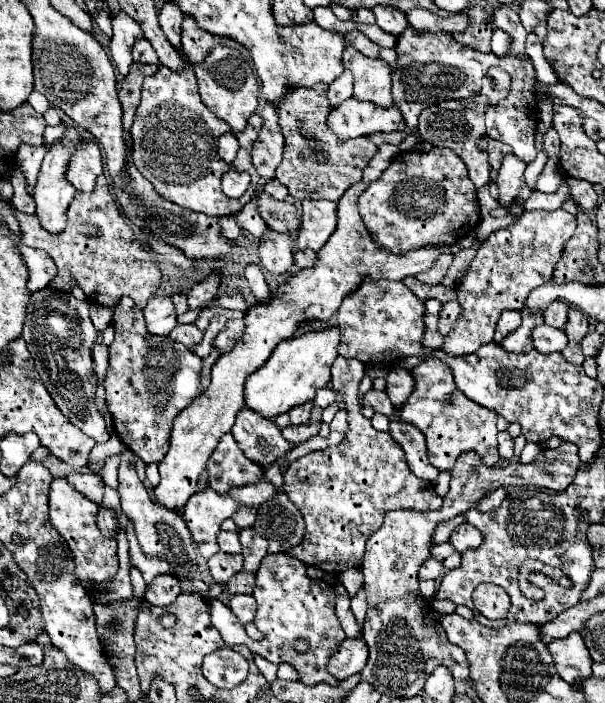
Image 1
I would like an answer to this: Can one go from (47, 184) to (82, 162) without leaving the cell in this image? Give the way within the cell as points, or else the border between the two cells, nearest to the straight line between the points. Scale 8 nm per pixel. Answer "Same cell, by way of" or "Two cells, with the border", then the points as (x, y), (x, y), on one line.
Two cells, with the border (76, 191), (76, 188), (66, 179), (66, 169), (72, 160), (72, 155), (86, 140)

